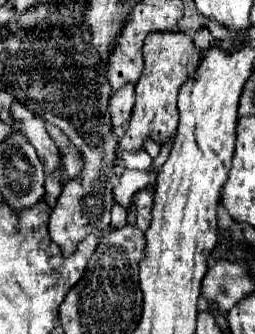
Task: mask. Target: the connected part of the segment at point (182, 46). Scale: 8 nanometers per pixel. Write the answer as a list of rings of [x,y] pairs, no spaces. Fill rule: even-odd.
[[[178,30],[152,32],[152,36],[148,36],[148,40],[144,42],[144,72],[140,74],[140,80],[136,84],[134,112],[132,112],[128,130],[120,140],[120,148],[138,150],[142,148],[146,138],[152,138],[154,142],[162,144],[176,134],[176,128],[178,128],[176,96],[184,80],[188,80],[188,76],[196,72],[196,64],[200,64],[202,54],[204,52],[184,32],[178,32]]]

